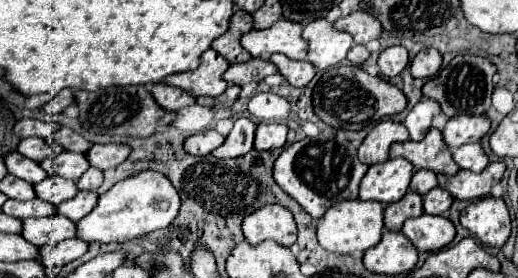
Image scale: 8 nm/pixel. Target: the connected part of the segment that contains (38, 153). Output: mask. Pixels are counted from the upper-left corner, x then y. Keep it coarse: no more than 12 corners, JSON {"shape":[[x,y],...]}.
{"shape":[[21,139],[17,151],[41,163],[57,153],[43,139]]}

